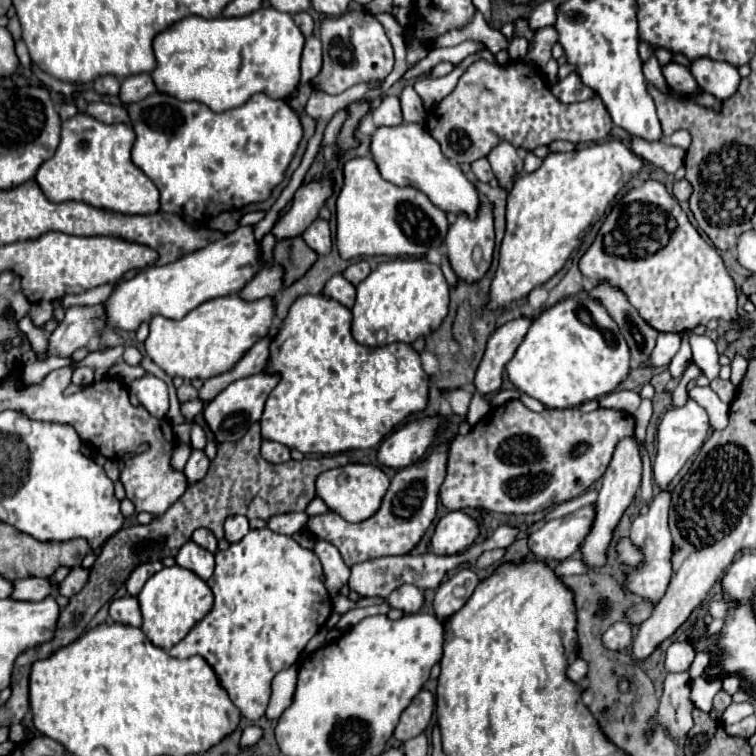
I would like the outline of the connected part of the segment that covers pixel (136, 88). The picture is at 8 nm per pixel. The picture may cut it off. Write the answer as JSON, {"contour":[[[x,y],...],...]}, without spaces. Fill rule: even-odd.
{"contour":[[[139,73],[139,75],[131,75],[131,77],[121,81],[119,99],[129,105],[129,103],[143,101],[153,91],[155,91],[155,85],[151,81],[151,75],[149,73]]]}

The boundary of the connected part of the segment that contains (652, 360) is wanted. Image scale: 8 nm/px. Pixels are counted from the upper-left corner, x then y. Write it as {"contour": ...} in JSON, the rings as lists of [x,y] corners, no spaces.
{"contour":[[[659,333],[657,345],[653,353],[649,355],[649,361],[645,361],[639,367],[665,367],[673,359],[673,355],[679,351],[679,335],[677,333]]]}

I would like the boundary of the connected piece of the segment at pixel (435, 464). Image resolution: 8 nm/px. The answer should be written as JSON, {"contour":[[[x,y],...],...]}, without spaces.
{"contour":[[[439,445],[431,455],[425,459],[399,469],[397,475],[391,479],[391,487],[387,489],[383,503],[375,515],[365,521],[349,523],[337,513],[329,511],[323,515],[309,517],[307,531],[315,539],[323,539],[333,543],[339,553],[343,555],[345,563],[361,563],[365,559],[387,557],[387,555],[403,555],[417,547],[417,543],[431,527],[437,515],[437,501],[439,501],[439,487],[445,479],[445,461],[447,461],[447,447]]]}

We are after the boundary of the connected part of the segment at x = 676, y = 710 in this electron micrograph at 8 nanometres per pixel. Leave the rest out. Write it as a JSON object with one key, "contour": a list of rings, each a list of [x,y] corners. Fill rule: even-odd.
{"contour":[[[689,671],[669,673],[663,683],[663,697],[657,713],[657,721],[669,731],[671,737],[685,737],[693,727],[691,711],[691,677]]]}

